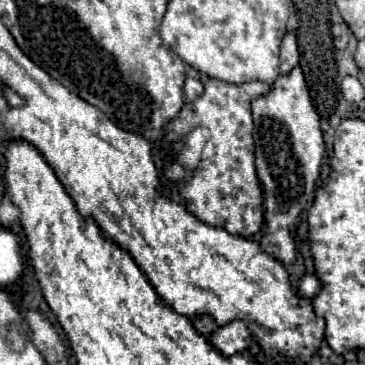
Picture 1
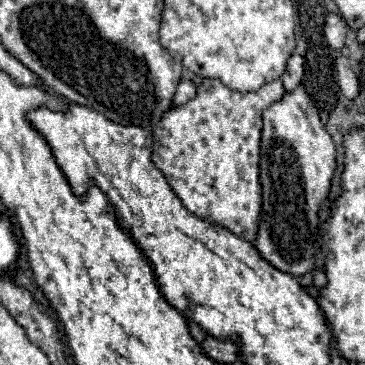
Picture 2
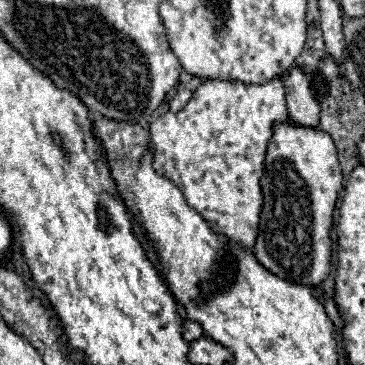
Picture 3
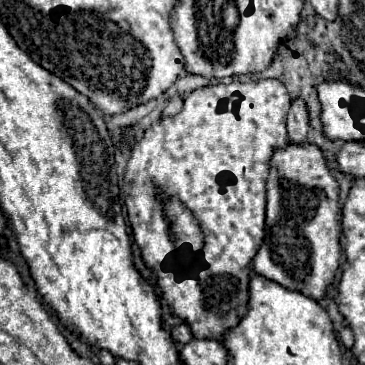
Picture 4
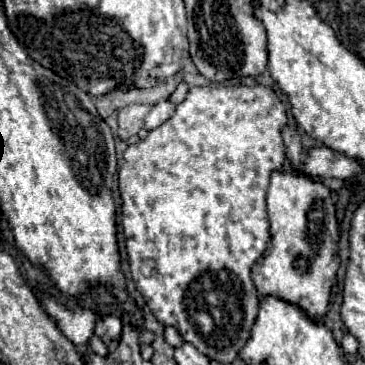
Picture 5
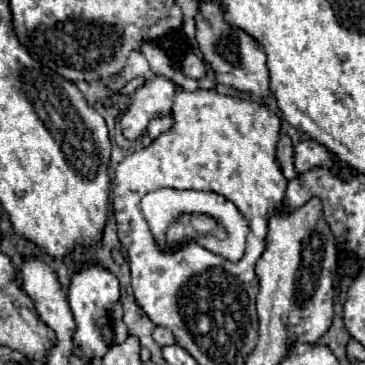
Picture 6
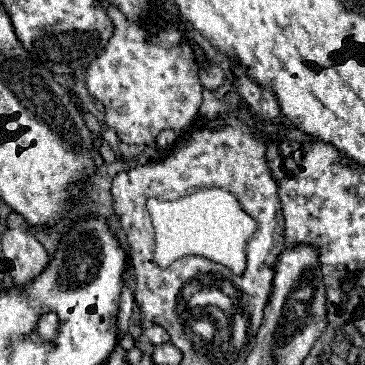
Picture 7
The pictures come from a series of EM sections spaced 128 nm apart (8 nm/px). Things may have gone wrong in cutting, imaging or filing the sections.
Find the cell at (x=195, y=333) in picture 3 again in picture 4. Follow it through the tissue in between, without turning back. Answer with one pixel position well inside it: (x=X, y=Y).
(x=181, y=334)

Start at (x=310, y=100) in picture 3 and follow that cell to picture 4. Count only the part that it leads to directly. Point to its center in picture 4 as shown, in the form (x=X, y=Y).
(x=297, y=121)

